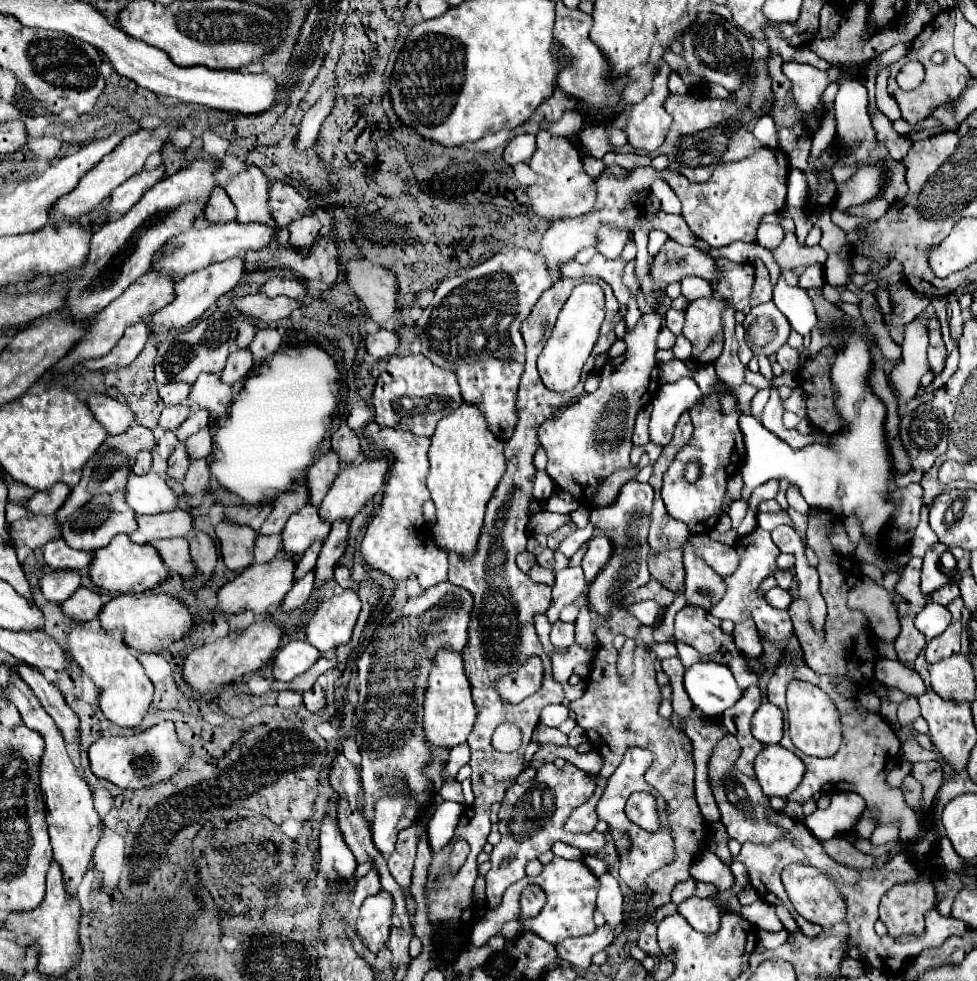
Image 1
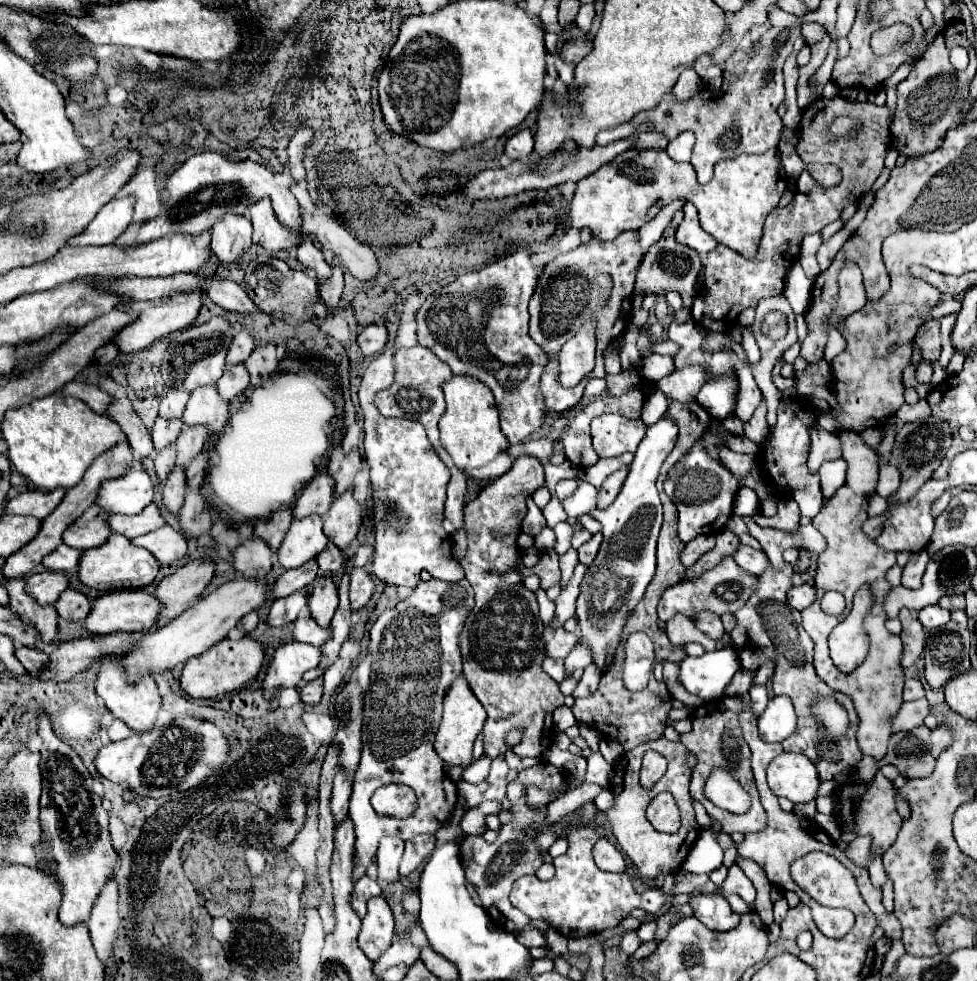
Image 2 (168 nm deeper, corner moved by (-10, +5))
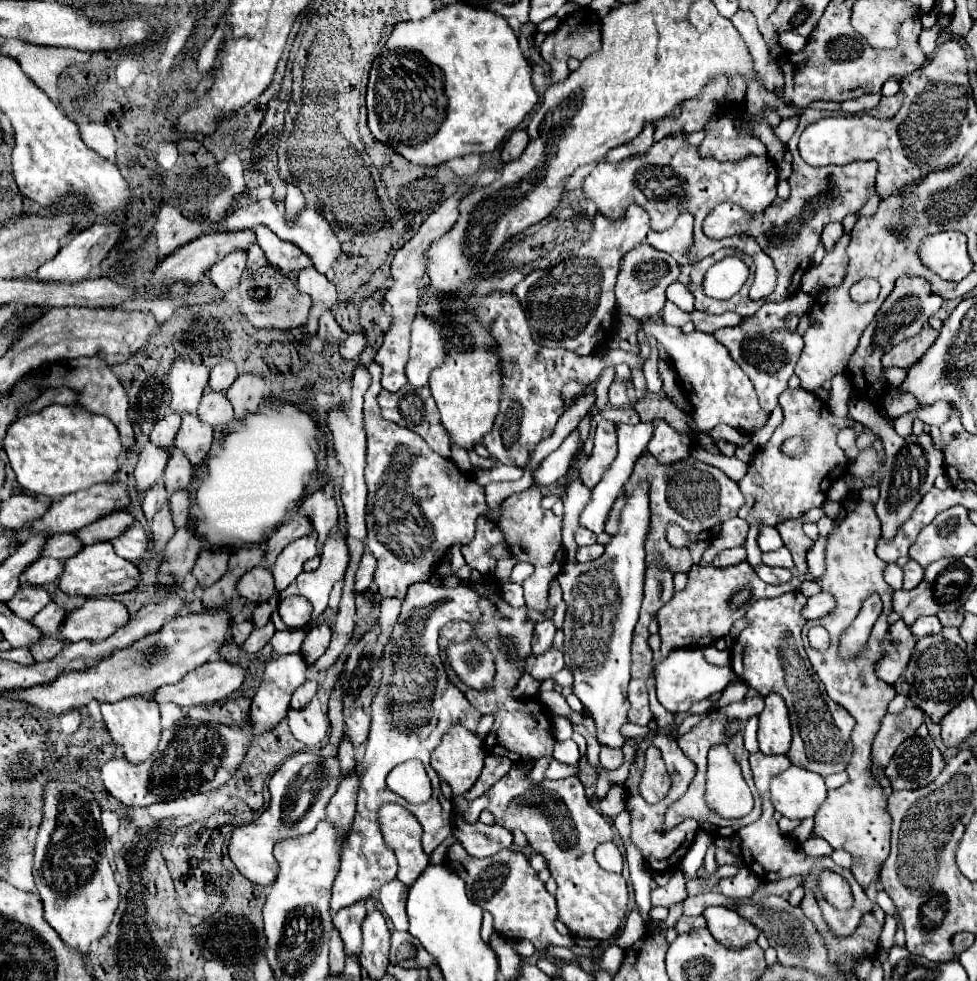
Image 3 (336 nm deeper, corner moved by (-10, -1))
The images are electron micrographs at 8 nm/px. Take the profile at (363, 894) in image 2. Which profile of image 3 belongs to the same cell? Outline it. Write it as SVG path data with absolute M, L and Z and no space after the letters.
M365 900L363 902L357 902L349 908L343 908L339 910L335 916L333 916L333 926L337 928L341 940L343 940L343 946L345 946L345 954L349 958L359 958L359 952L361 952L361 924L363 924L363 918L365 918Z

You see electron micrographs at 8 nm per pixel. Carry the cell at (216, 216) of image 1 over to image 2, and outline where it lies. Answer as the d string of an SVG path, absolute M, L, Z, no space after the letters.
M241 214L223 216L213 226L213 238L211 238L213 254L223 264L237 262L243 256L243 252L251 246L251 230L253 230L251 222L245 216Z

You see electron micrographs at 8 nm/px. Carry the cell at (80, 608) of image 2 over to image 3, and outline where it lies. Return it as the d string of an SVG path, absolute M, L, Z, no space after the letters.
M49 602L37 616L33 616L33 620L29 620L43 636L55 636L57 628L61 626L65 618L65 610L61 606L57 606L55 602Z

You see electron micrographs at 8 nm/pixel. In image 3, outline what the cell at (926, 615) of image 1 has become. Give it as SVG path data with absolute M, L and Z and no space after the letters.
M921 616L917 618L917 622L911 626L911 632L913 636L917 638L923 638L923 636L929 636L929 634L937 634L941 630L941 622L937 616Z

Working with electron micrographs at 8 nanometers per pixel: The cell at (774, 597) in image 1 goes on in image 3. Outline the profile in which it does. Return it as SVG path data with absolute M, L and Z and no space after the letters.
M819 592L817 596L811 596L803 608L803 618L807 620L817 620L823 618L825 614L831 614L835 608L835 598L829 592Z

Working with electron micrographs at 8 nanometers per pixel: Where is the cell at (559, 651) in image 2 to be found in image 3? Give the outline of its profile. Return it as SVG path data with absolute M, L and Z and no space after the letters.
M551 648L545 654L541 654L541 656L535 658L535 664L531 664L531 672L529 674L533 676L533 680L543 682L543 680L551 678L553 674L557 674L561 668L565 668L563 652Z

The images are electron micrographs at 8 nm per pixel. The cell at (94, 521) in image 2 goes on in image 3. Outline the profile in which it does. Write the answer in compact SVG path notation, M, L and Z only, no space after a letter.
M57 534L57 536L47 538L45 546L41 548L41 556L67 560L73 554L77 554L81 548L83 548L81 542L77 538L73 538L73 534Z

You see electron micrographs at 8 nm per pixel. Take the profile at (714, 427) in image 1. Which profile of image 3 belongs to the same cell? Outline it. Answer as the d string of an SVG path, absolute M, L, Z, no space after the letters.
M647 450L637 458L633 474L629 476L627 484L623 486L625 498L633 494L633 490L639 486L639 482L645 480L649 484L649 508L651 508L651 522L649 522L649 534L645 538L645 552L647 554L659 554L659 568L667 568L669 572L689 572L693 566L691 554L681 548L671 548L665 540L665 528L669 522L679 524L689 534L689 540L713 540L713 536L721 530L723 516L733 518L737 516L739 508L745 504L745 496L741 494L741 488L737 482L727 478L719 468L699 462L695 458L685 458L683 462L675 462L669 466L661 466L653 454Z

